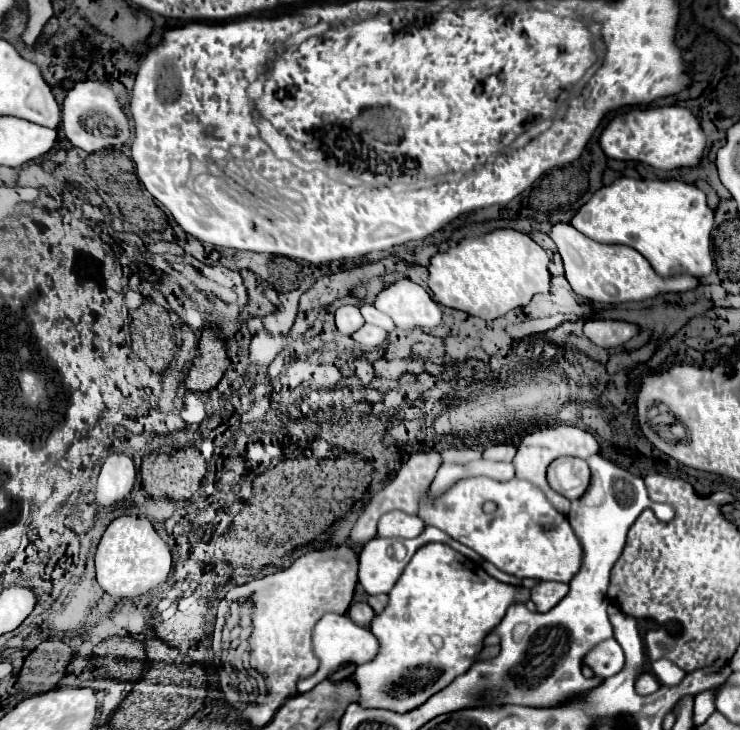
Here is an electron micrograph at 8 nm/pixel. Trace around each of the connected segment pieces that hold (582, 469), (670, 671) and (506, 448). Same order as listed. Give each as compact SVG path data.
M559 457L549 465L549 485L567 499L581 497L591 481L591 471L585 459Z
M659 659L653 661L653 675L659 679L659 683L663 685L679 685L681 683L681 669L677 665L673 665L669 659Z
M503 443L503 445L495 445L495 447L489 447L485 451L485 459L491 459L491 461L513 461L517 453L517 447L511 445L511 443Z

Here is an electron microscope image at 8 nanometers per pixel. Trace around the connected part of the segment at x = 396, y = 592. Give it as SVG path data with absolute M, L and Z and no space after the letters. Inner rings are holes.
M429 543L421 547L405 567L397 585L389 591L387 607L371 621L369 629L379 641L379 651L369 663L359 665L351 675L359 689L359 705L365 709L387 709L395 713L409 713L421 707L431 695L439 693L455 677L469 671L483 649L485 637L501 623L507 607L513 601L527 599L529 589L513 589L513 585L493 581L481 565L465 559L457 551L449 549L449 545Z

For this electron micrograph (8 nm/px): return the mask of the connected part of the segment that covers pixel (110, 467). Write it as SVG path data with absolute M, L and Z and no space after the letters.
M113 453L105 459L99 479L97 479L97 505L109 507L117 501L123 501L137 479L135 463L125 453Z

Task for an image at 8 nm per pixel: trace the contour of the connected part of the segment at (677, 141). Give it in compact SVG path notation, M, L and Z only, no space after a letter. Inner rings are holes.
M665 105L654 108L651 106L629 108L605 127L599 141L603 151L611 159L639 161L655 169L671 171L681 167L689 167L689 169L697 167L703 159L707 137L701 129L701 123L689 109L677 105Z

